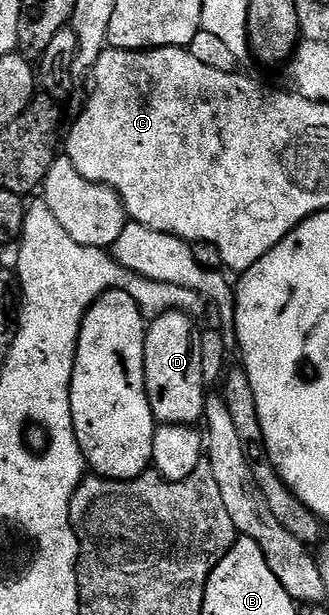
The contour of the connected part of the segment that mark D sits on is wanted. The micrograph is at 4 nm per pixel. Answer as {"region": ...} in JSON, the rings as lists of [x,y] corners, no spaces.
{"region":[[[170,310],[155,317],[144,333],[146,398],[157,425],[195,425],[204,415],[206,385],[202,378],[200,332],[184,310]]]}

